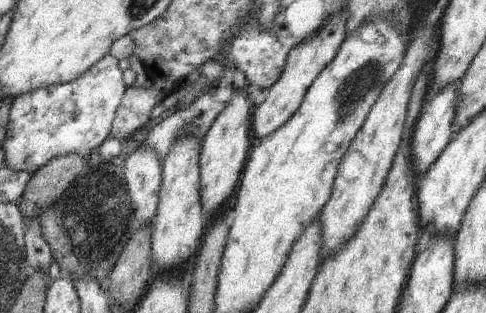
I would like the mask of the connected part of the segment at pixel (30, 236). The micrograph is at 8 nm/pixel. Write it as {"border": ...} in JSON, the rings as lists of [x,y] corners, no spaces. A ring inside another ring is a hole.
{"border":[[[37,218],[26,220],[25,223],[28,226],[24,234],[27,264],[35,271],[40,270],[48,274],[48,268],[53,260],[50,245],[42,236],[42,229]]]}

